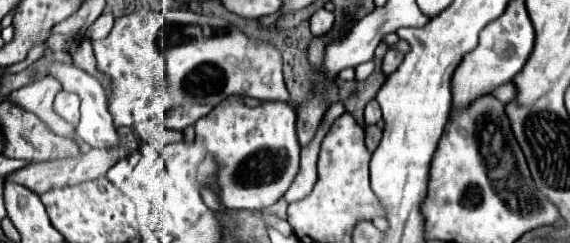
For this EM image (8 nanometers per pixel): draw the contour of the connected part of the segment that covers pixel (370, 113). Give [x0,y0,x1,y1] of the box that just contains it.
[364,99,382,125]

